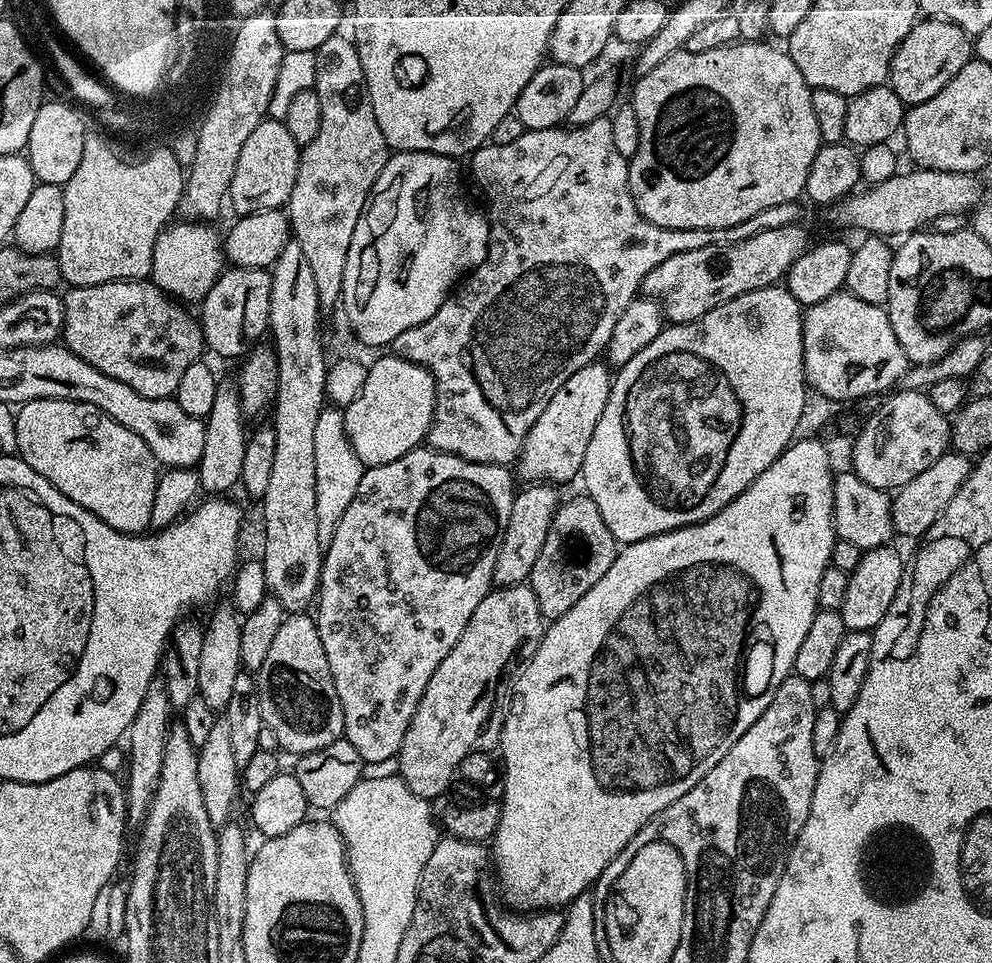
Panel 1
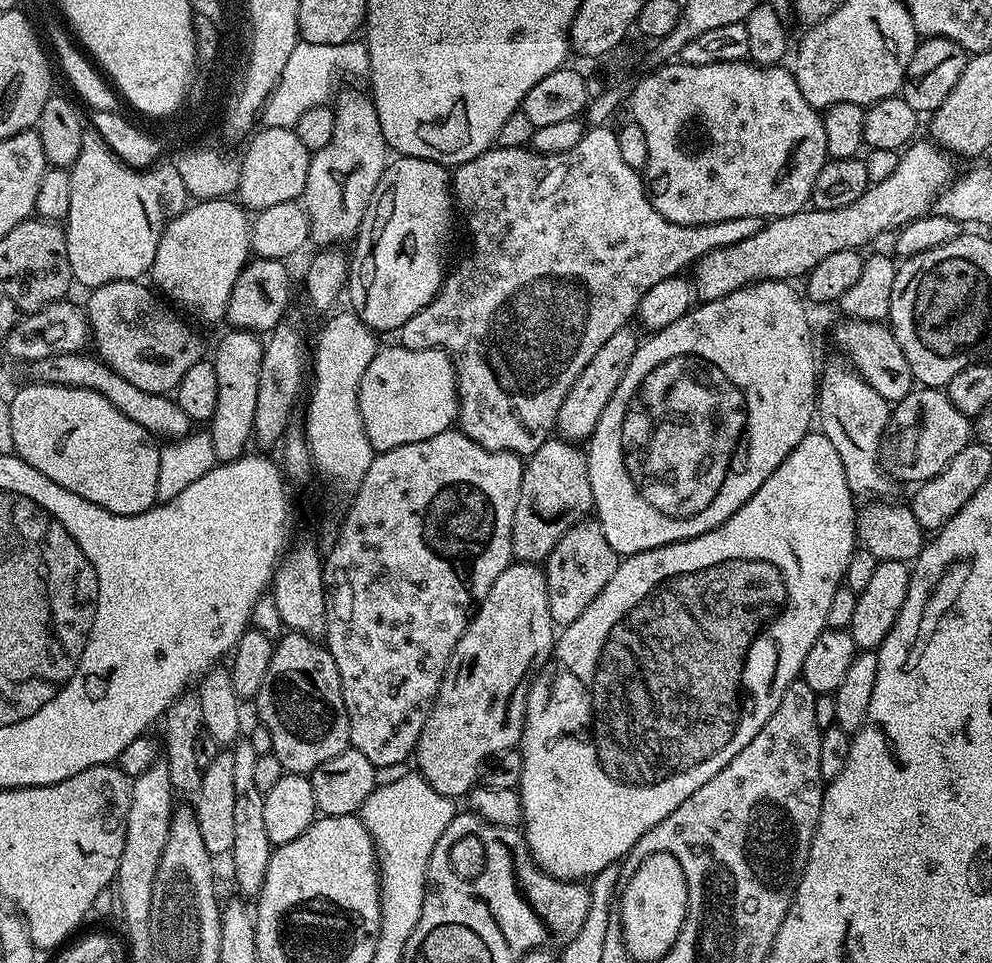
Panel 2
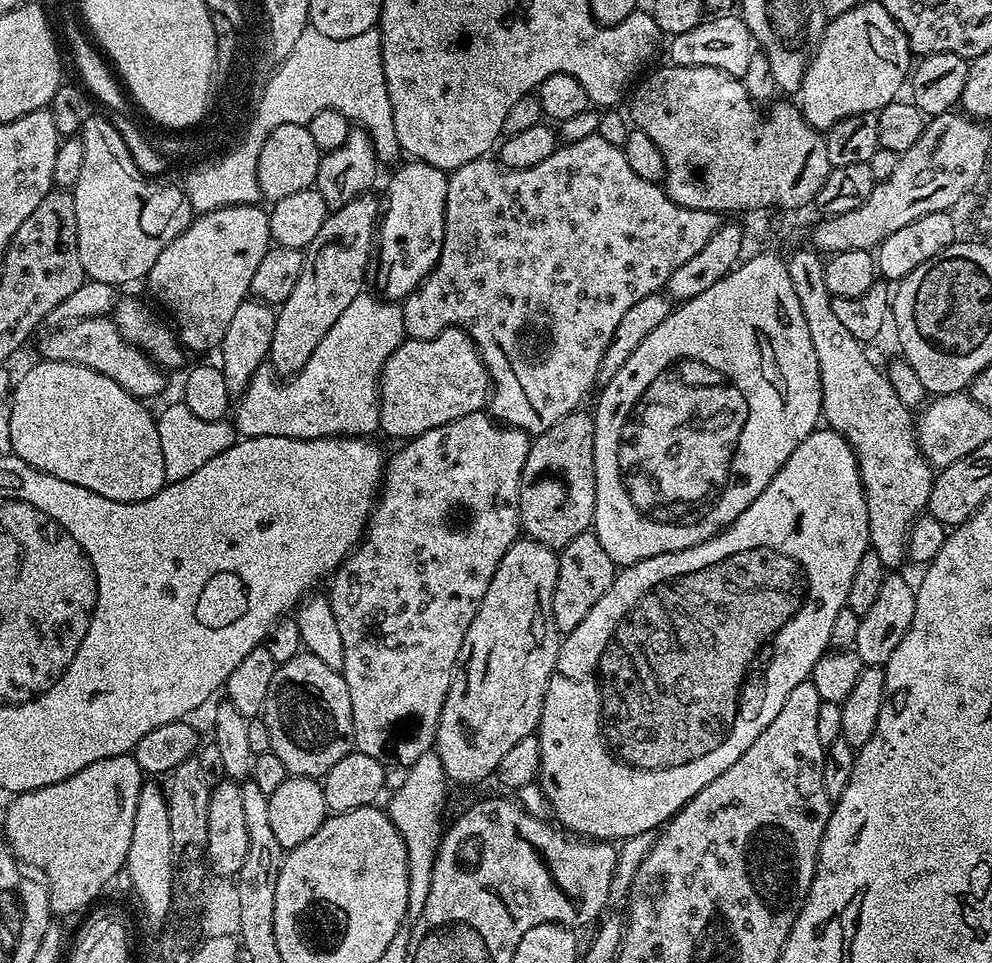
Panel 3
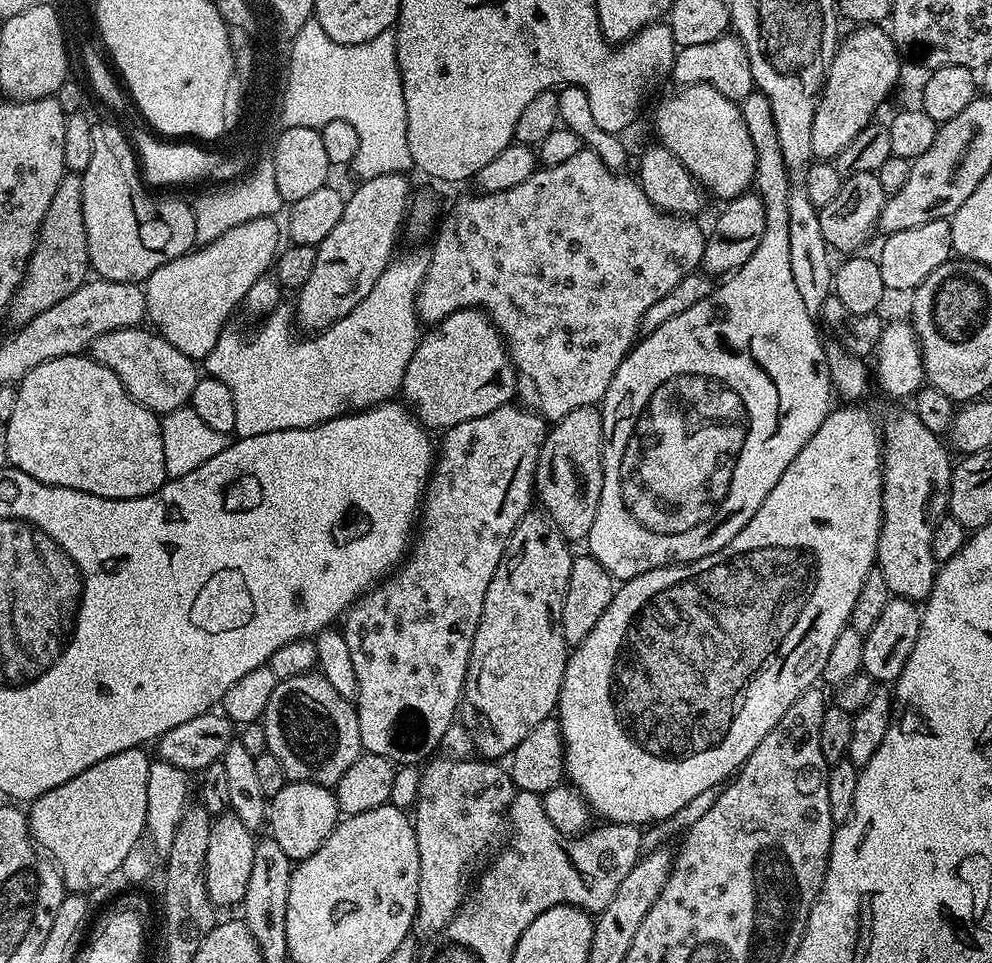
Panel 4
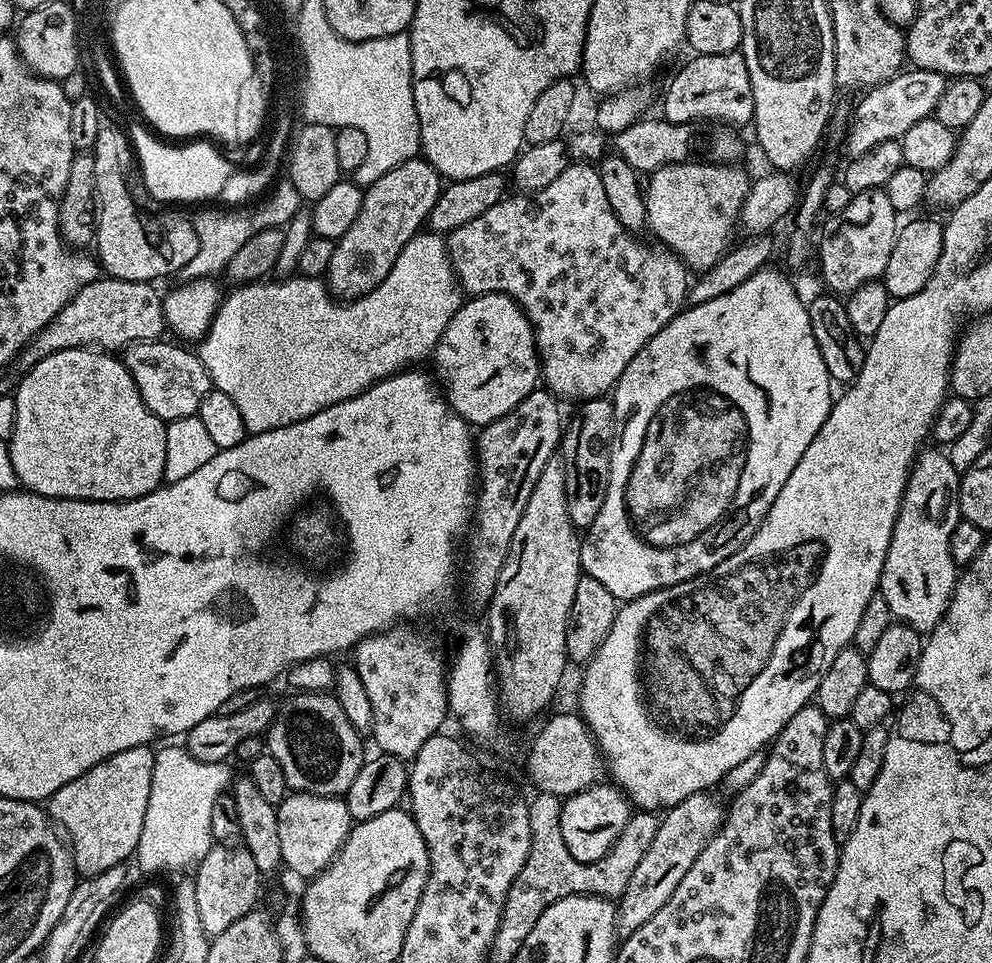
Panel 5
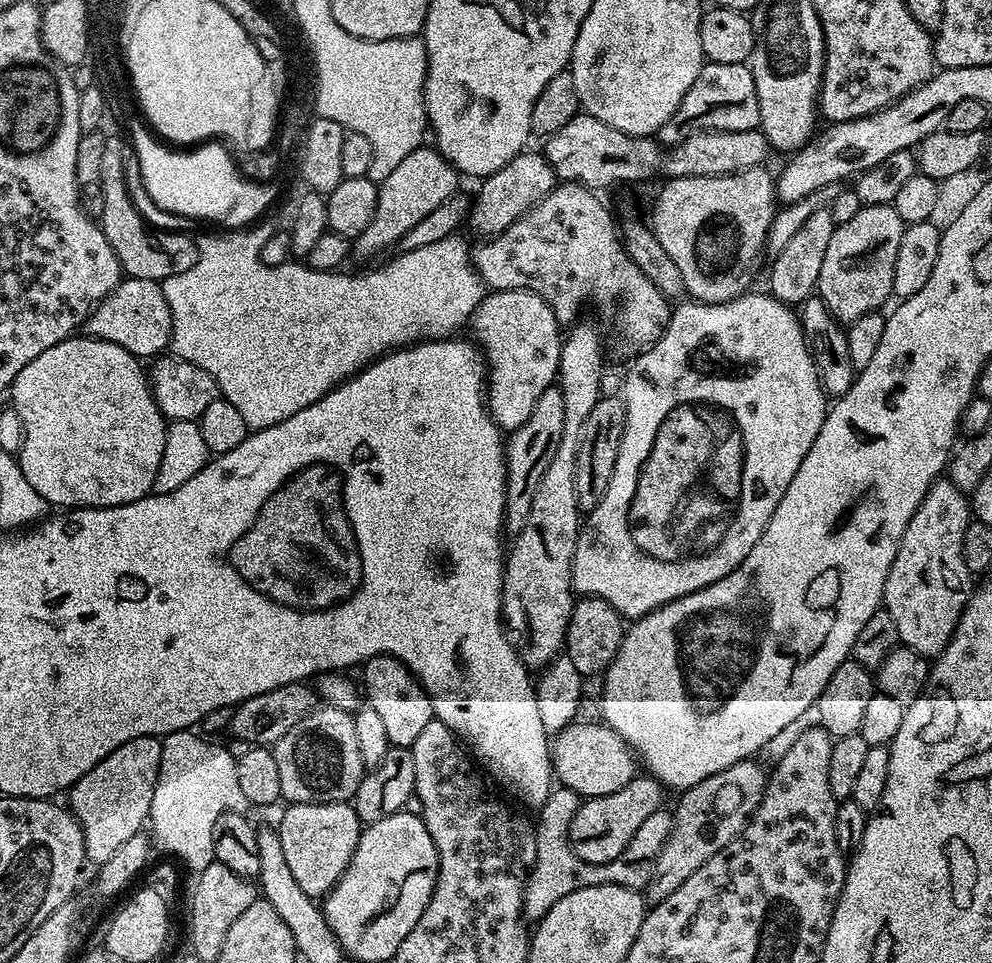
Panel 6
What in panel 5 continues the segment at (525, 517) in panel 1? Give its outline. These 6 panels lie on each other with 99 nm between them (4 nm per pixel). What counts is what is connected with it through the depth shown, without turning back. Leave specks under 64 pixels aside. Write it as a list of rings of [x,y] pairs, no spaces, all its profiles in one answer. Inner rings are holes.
[[[611,399],[585,400],[579,405],[576,417],[567,421],[562,432],[562,459],[566,474],[566,506],[570,522],[577,530],[586,530],[598,518],[602,502],[606,498],[606,486],[610,474],[608,453],[614,439],[614,406]]]

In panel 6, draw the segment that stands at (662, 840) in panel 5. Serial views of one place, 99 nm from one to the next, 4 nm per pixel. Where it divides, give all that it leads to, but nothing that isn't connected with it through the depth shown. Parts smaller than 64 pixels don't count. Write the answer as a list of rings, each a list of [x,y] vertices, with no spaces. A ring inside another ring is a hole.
[[[749,758],[679,793],[680,801],[672,812],[672,829],[656,856],[646,887],[649,901],[659,902],[674,894],[694,870],[710,862],[714,854],[721,852],[748,825],[768,785],[769,773],[763,767],[763,763]]]

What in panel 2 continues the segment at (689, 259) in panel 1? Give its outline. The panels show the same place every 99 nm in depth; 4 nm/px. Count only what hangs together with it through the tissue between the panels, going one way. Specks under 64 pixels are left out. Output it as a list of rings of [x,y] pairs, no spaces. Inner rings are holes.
[[[931,139],[919,140],[907,145],[890,178],[882,178],[877,184],[869,183],[862,198],[854,198],[850,206],[838,206],[838,210],[812,208],[778,216],[769,219],[750,238],[707,252],[694,265],[695,295],[707,302],[720,300],[762,280],[795,281],[795,276],[805,277],[822,258],[830,258],[830,254],[838,254],[838,250],[863,249],[863,244],[878,239],[883,232],[895,233],[911,220],[929,215],[936,199],[954,179],[954,160]]]

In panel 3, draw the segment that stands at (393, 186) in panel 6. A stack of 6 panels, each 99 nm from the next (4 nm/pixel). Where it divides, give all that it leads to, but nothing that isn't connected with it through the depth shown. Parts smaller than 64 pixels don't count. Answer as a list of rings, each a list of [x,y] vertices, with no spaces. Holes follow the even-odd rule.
[[[365,194],[329,211],[318,238],[314,238],[303,253],[298,282],[276,313],[274,338],[268,351],[267,363],[277,377],[287,378],[301,372],[306,362],[310,362],[310,354],[314,354],[318,342],[326,338],[326,330],[330,330],[342,310],[365,291],[364,271],[368,268],[368,259],[374,256],[374,237],[382,212],[381,201],[370,197]]]

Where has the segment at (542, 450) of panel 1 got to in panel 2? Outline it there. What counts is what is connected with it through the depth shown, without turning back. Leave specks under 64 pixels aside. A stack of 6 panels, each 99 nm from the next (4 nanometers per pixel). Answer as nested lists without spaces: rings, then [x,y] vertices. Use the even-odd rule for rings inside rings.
[[[625,326],[616,331],[613,336],[606,338],[606,346],[586,362],[586,370],[578,374],[573,382],[571,390],[566,394],[562,406],[558,410],[558,418],[555,427],[560,428],[559,435],[569,442],[584,442],[592,435],[592,431],[598,426],[598,418],[602,418],[602,410],[606,410],[606,402],[618,390],[618,382],[626,374],[630,362],[634,358],[638,347],[638,339],[631,332],[631,327]]]

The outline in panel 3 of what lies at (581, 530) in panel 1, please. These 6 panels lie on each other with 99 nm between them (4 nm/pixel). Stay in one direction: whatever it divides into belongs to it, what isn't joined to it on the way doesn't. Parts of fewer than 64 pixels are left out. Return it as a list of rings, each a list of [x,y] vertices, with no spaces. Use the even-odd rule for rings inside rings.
[[[589,530],[578,534],[566,547],[559,549],[560,565],[558,566],[558,582],[554,590],[554,622],[556,630],[567,634],[590,614],[590,606],[610,590],[618,571],[618,564],[612,561],[609,549],[602,542],[598,542],[595,531]]]

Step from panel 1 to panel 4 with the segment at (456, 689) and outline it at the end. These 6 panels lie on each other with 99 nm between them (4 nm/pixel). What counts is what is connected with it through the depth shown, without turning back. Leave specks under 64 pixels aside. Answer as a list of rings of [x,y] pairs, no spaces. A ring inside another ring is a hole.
[[[536,510],[529,511],[518,522],[502,554],[502,562],[498,562],[498,570],[494,570],[494,578],[490,578],[490,587],[486,589],[482,618],[470,650],[459,715],[462,720],[464,716],[465,726],[472,731],[472,740],[480,751],[477,753],[493,762],[499,761],[499,756],[507,757],[516,749],[518,742],[522,742],[522,738],[538,726],[538,722],[549,719],[556,712],[570,655],[570,645],[562,634],[562,606],[574,559],[574,552],[568,548],[571,548],[569,541],[564,539],[547,515]]]

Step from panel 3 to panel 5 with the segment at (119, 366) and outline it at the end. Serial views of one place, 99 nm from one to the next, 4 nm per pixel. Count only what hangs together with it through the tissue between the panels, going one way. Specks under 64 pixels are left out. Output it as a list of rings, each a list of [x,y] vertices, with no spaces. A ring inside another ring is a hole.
[[[164,338],[143,340],[129,344],[122,352],[124,365],[138,386],[138,394],[142,394],[142,402],[146,402],[148,409],[165,422],[197,415],[202,398],[213,391],[212,380],[199,355],[195,351],[187,352],[176,344],[167,344],[166,341]]]

